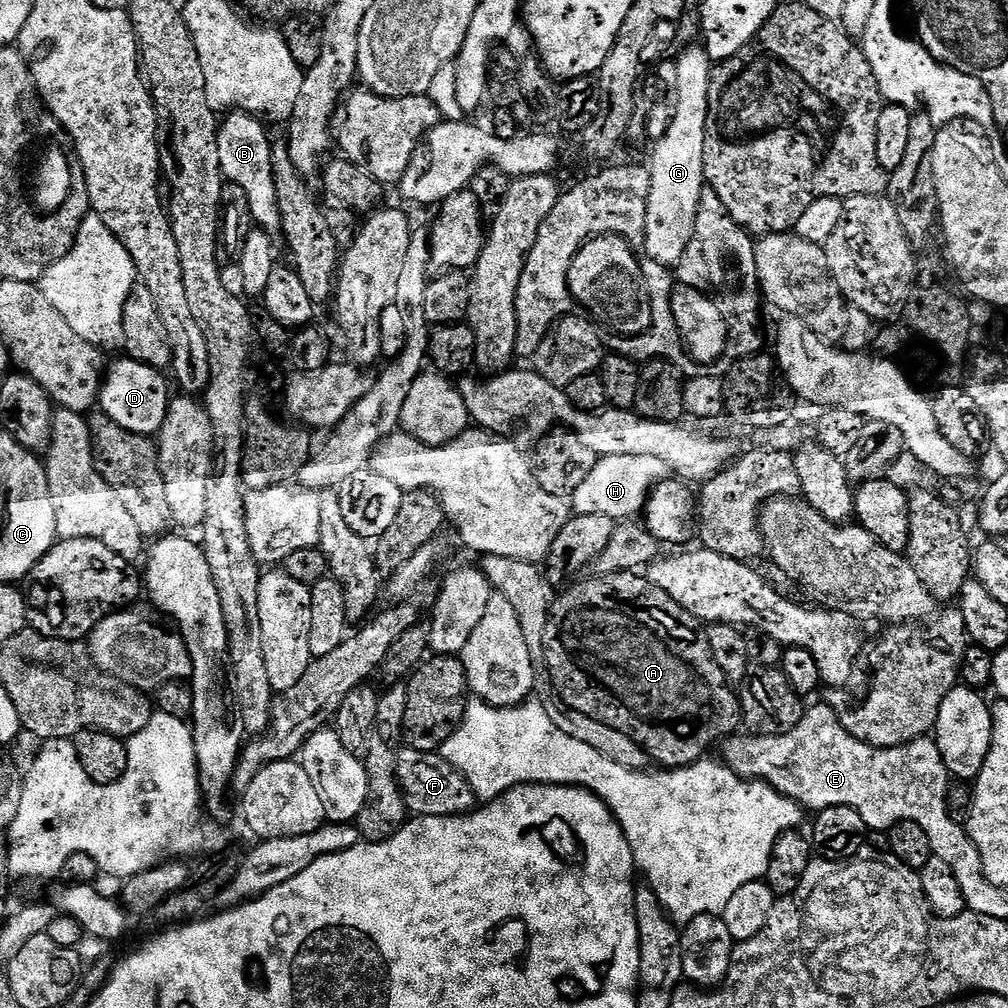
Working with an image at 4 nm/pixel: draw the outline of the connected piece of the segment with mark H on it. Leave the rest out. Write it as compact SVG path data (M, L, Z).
M651 456L599 457L594 470L570 498L570 504L577 515L602 514L617 522L633 519L644 510L651 490L666 480L669 474L666 464Z

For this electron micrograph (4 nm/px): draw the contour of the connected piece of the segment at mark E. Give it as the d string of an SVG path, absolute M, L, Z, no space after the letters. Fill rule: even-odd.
M820 702L813 708L811 705L805 711L802 722L798 722L798 726L794 726L794 730L786 734L781 736L735 734L723 741L722 748L724 748L723 763L744 779L769 784L804 810L850 806L858 810L858 814L862 814L862 822L866 822L871 831L888 832L907 820L916 824L916 812L920 812L920 800L924 800L924 796L932 796L932 792L940 792L942 799L948 799L950 773L944 765L944 759L935 739L911 740L900 748L871 748L846 730L846 726L839 721L838 714L827 702Z

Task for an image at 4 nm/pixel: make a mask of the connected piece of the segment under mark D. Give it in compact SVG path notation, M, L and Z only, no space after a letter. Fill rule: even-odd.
M123 358L109 367L100 390L99 407L103 415L109 416L118 426L134 434L155 437L166 422L170 393L164 381L165 373L131 358Z

